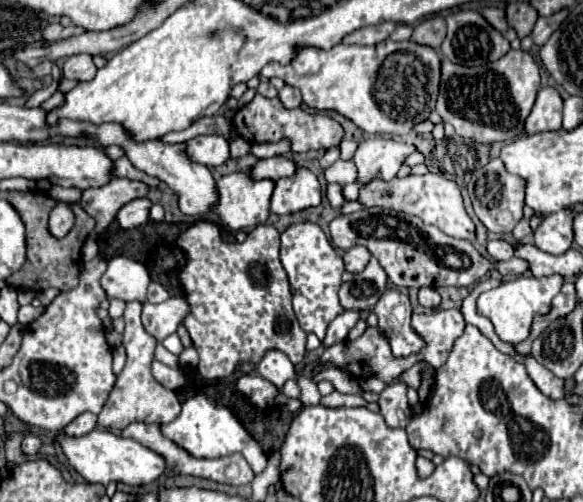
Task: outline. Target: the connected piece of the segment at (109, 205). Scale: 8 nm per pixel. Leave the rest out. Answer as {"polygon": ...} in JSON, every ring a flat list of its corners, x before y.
{"polygon":[[116,177,104,187,82,191,82,197,78,203,82,205,82,209,86,209,88,215,92,215,96,219,96,235,100,235,108,229,108,225,114,221,116,213,128,201,146,197,148,191,150,191,150,187,144,185,142,181]]}

